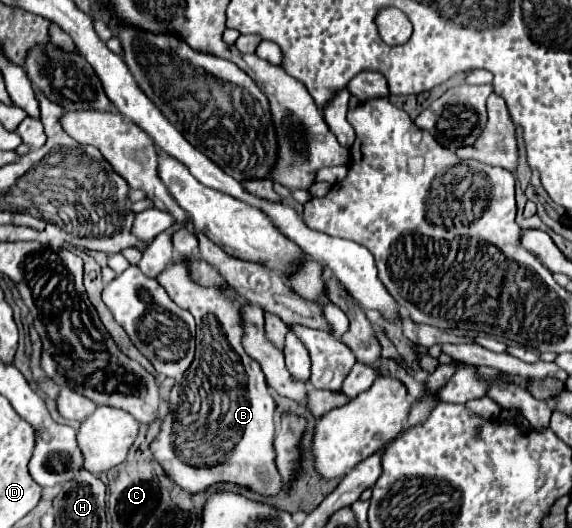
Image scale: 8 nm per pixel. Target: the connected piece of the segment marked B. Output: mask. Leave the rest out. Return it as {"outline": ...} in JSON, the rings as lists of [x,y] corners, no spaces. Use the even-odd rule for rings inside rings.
{"outline":[[[177,259],[177,261],[173,261],[173,263],[167,265],[155,279],[157,279],[159,285],[167,291],[167,295],[169,295],[179,307],[187,309],[187,311],[195,317],[195,321],[197,321],[197,351],[195,351],[195,361],[191,363],[189,371],[183,375],[183,385],[177,383],[177,385],[173,387],[173,393],[171,393],[171,395],[173,395],[173,401],[179,401],[179,403],[175,403],[175,405],[177,405],[177,407],[175,407],[175,417],[169,417],[169,423],[163,423],[161,433],[159,433],[157,439],[151,443],[151,451],[153,451],[155,459],[157,459],[157,461],[161,463],[161,467],[167,471],[167,475],[169,475],[181,489],[185,489],[185,491],[189,491],[189,493],[213,491],[213,489],[217,489],[217,485],[239,485],[239,487],[245,487],[245,489],[249,489],[249,491],[259,493],[261,497],[277,497],[279,491],[281,491],[281,475],[279,475],[279,471],[277,471],[277,467],[275,467],[275,449],[273,449],[273,439],[275,439],[275,403],[273,403],[271,391],[269,391],[269,387],[267,387],[267,383],[265,383],[265,375],[263,375],[259,363],[253,361],[253,359],[245,353],[245,349],[243,349],[243,345],[241,345],[241,339],[243,339],[243,319],[241,319],[241,313],[239,313],[241,305],[239,305],[235,299],[229,299],[229,297],[223,293],[223,289],[219,289],[219,287],[203,287],[203,285],[197,285],[197,283],[191,279],[191,265],[189,265],[189,259]]]}

